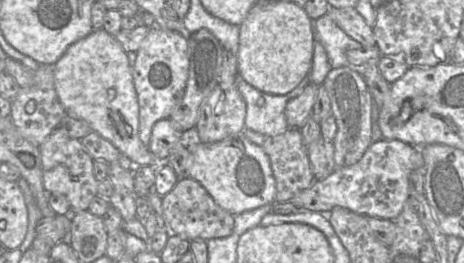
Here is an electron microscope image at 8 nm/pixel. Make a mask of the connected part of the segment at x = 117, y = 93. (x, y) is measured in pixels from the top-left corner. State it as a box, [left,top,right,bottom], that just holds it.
[53,29,167,168]

